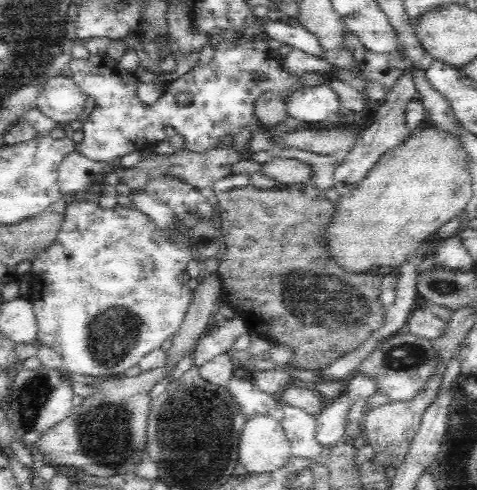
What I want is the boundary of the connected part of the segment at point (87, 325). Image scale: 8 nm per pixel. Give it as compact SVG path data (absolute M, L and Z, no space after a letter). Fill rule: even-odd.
M78 198L71 199L66 208L65 218L57 235L56 241L43 254L32 261L32 282L27 299L34 307L36 313L36 325L38 325L37 340L46 347L52 348L63 358L61 371L66 374L82 374L82 376L94 376L99 380L124 376L126 370L136 366L139 362L156 350L167 347L171 339L179 332L183 323L186 310L192 300L192 288L181 280L181 275L186 272L188 263L195 258L194 247L189 242L185 231L178 228L178 242L169 242L167 234L163 232L144 212L135 208L126 208L118 205L115 208L105 210L101 208L96 198L90 201L82 201Z

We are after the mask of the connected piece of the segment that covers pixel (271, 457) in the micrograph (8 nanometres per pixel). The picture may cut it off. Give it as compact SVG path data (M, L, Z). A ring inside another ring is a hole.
M260 415L246 421L240 434L238 458L248 473L274 472L290 457L290 441L274 417Z

